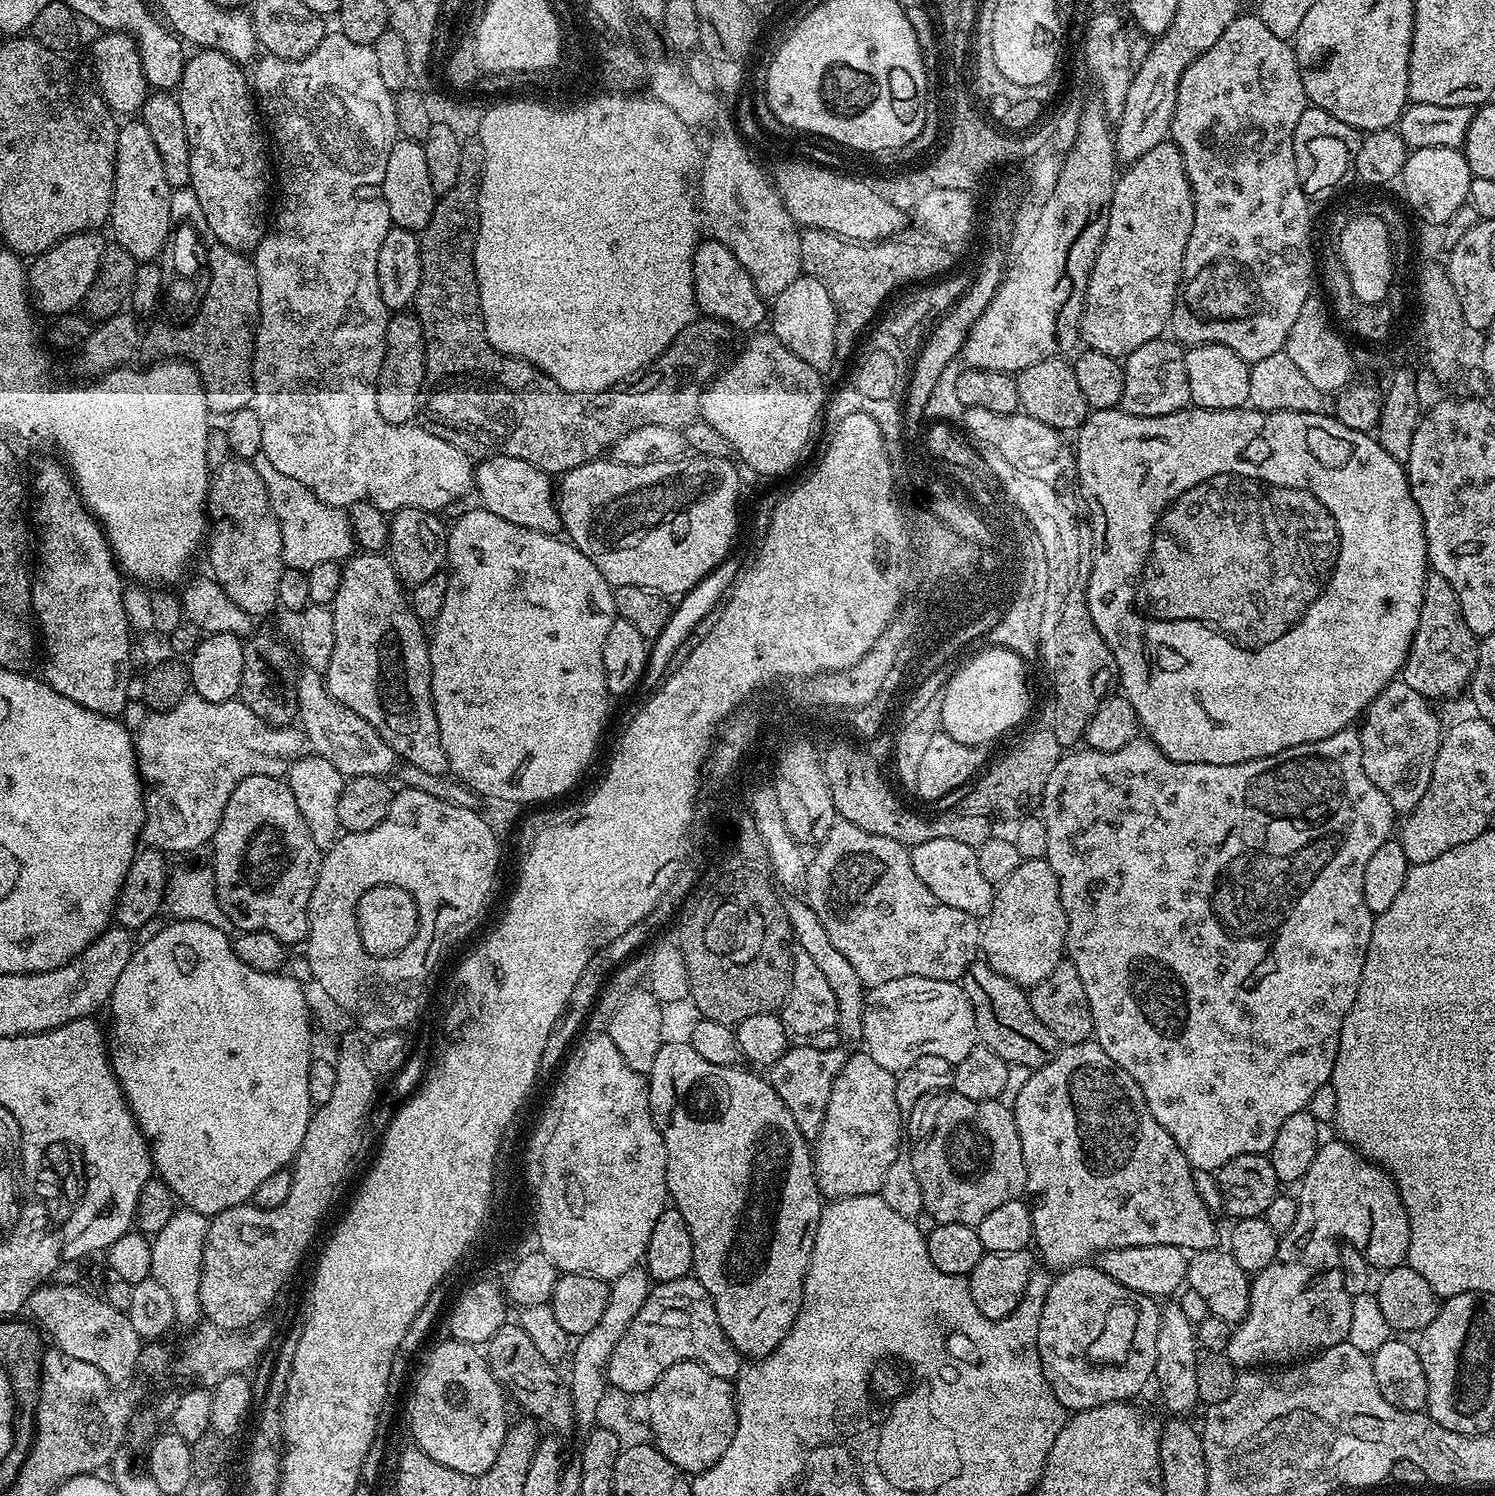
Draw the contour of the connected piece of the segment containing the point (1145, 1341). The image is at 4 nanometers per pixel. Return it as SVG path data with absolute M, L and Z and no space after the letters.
M1081 1262L1074 1268L1065 1268L1053 1279L1050 1290L1046 1294L1046 1306L1042 1306L1042 1318L1038 1318L1038 1358L1042 1362L1042 1374L1050 1386L1050 1390L1058 1398L1058 1402L1069 1413L1085 1412L1098 1406L1107 1404L1123 1404L1135 1401L1136 1395L1147 1386L1148 1380L1155 1374L1155 1355L1157 1353L1157 1337L1160 1320L1161 1305L1151 1296L1143 1296L1134 1290L1126 1290L1114 1278L1088 1262Z

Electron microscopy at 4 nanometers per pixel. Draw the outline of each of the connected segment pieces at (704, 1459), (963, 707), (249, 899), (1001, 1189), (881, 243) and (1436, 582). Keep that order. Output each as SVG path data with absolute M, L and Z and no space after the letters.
M683 1360L670 1366L670 1370L662 1374L658 1383L646 1393L646 1400L648 1424L652 1427L651 1439L654 1446L665 1458L674 1462L674 1466L678 1466L681 1472L685 1474L704 1472L710 1466L714 1466L714 1462L718 1462L722 1454L726 1454L726 1446L730 1446L736 1429L736 1397L733 1385L729 1381L710 1374L708 1368L703 1368L692 1360Z
M988 646L985 652L977 654L973 660L968 660L948 680L944 692L940 696L942 702L942 722L940 723L943 735L954 742L967 744L991 745L991 740L999 738L1003 732L1011 730L1015 724L1024 720L1028 712L1028 676L1024 673L1026 662L1018 654L1005 648Z
M251 776L230 794L222 822L210 841L212 861L210 867L216 876L218 902L240 932L274 934L285 946L292 946L308 934L308 907L314 882L318 878L322 849L315 844L307 829L306 819L298 810L294 794L283 779L274 776Z
M955 1094L945 1095L944 1098L944 1105L936 1112L936 1125L933 1126L928 1141L917 1152L914 1152L912 1165L918 1174L918 1186L922 1186L922 1198L927 1215L932 1215L936 1224L970 1224L975 1226L982 1222L982 1218L986 1218L986 1214L991 1214L996 1207L1002 1206L1002 1202L1025 1195L1028 1179L1026 1178L1026 1162L1022 1158L1022 1142L1018 1138L1018 1126L1012 1117L1011 1107L1001 1104L999 1100L975 1100L974 1098L962 1098Z
M809 228L801 231L801 269L807 275L818 278L818 282L822 282L822 286L830 290L830 298L836 307L837 361L853 359L852 343L855 342L856 335L864 327L867 329L877 319L876 311L883 306L884 299L899 284L909 283L908 285L911 285L913 282L928 282L953 271L953 249L951 247L937 242L911 244L910 241L904 239L893 238L879 240L876 243L860 243L844 240L822 229Z
M1429 571L1424 583L1418 626L1412 635L1412 645L1402 669L1406 686L1418 690L1418 694L1430 702L1456 696L1471 685L1479 657L1478 638L1470 626L1466 626L1466 618L1462 618L1462 606L1458 606L1458 594L1454 594L1454 586L1450 586L1442 574Z

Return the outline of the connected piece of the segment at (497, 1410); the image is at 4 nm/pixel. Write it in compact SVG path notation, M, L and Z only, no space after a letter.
M444 1338L429 1350L412 1384L408 1420L412 1423L415 1447L430 1454L434 1462L458 1470L458 1474L480 1476L494 1466L494 1458L498 1458L510 1427L504 1400L505 1389L488 1369L485 1353L475 1344Z

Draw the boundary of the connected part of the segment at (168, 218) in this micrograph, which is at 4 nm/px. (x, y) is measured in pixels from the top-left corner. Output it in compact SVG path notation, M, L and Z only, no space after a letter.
M132 118L129 124L121 123L116 134L116 177L114 178L114 194L112 195L112 214L110 229L116 235L115 243L126 254L130 254L138 262L152 262L160 251L167 249L174 229L172 222L172 204L168 201L170 189L166 182L166 170L162 170L162 158L158 158L158 149L154 146L154 138L150 138L150 130L139 119Z

